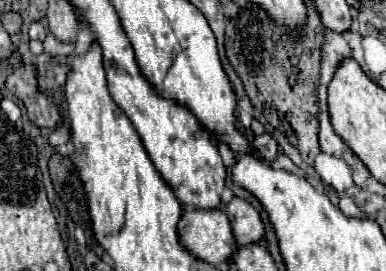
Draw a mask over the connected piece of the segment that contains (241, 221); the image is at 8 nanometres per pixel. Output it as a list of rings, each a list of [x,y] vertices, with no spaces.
[[[234,197],[228,205],[226,205],[226,213],[228,219],[232,223],[232,231],[234,237],[238,241],[238,245],[250,245],[250,243],[258,243],[264,239],[264,223],[260,213],[244,199]]]

